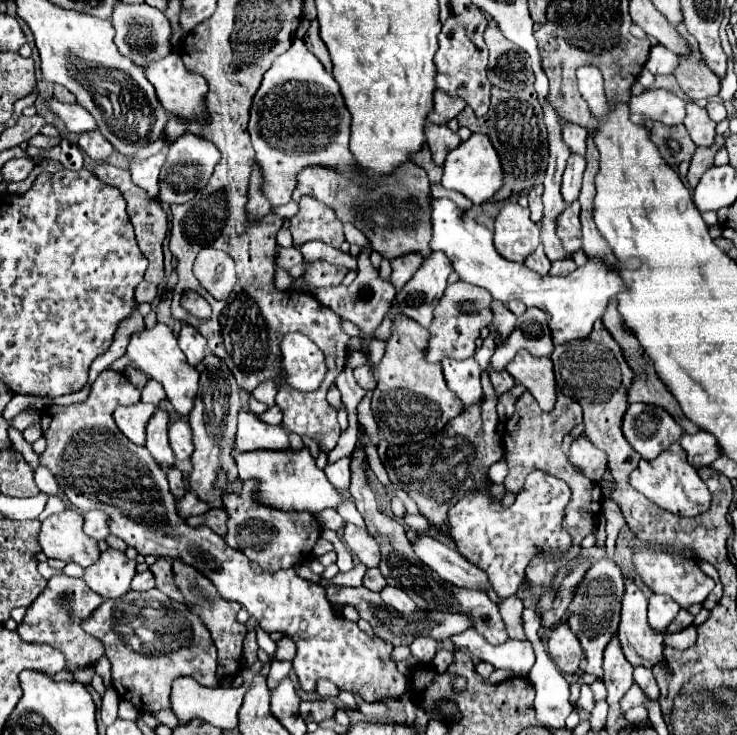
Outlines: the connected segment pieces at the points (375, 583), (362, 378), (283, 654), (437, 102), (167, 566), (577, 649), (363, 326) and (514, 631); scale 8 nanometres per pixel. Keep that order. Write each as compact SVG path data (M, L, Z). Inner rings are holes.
M369 569L369 571L365 573L363 585L365 585L367 589L371 589L371 591L377 591L377 593L379 593L379 591L387 585L387 581L385 581L385 577L381 575L381 571L379 571L379 569Z
M363 365L363 367L357 367L355 371L353 371L353 375L355 375L355 381L359 383L359 387L363 387L365 391L373 391L375 389L375 375L371 375L373 371L371 371L371 367L369 365Z
M283 635L279 641L277 641L277 653L275 653L277 659L293 659L295 657L295 643L291 637Z
M435 91L433 93L433 109L429 111L427 119L435 125L447 125L453 117L457 117L463 109L463 101L451 101L451 97L445 97L445 93Z
M157 559L149 569L151 569L151 573L155 575L155 581L157 581L157 589L159 589L159 591L163 591L163 593L165 593L169 599L173 599L173 601L185 603L181 591L177 589L177 585L175 585L175 581L173 581L171 561L167 561L167 559Z
M557 625L553 633L549 633L547 651L553 663L563 673L575 673L579 669L579 661L583 659L581 643L577 635L569 629L569 625Z
M359 255L359 267L357 267L357 277L355 281L345 287L345 285L337 285L337 287L321 287L313 291L315 299L323 305L327 305L329 309L333 309L339 317L345 317L349 321L353 321L363 333L365 333L365 341L363 341L363 349L367 353L367 343L373 339L373 331L379 327L379 323L383 321L383 317L387 315L387 311L393 305L393 299L397 295L395 287L379 277L379 271L371 265L367 255Z
M511 595L509 599L501 599L497 603L499 607L499 613L505 621L505 627L507 627L507 633L509 637L515 637L515 639L525 639L525 633L523 633L523 625L521 625L521 611L523 611L523 603Z

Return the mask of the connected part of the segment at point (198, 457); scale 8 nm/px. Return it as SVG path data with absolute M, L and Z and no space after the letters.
M207 353L203 359L203 373L199 377L199 393L195 399L195 407L189 415L189 425L193 423L193 443L195 451L191 455L193 471L189 475L191 491L207 501L211 507L223 507L221 495L215 487L215 469L227 469L227 473L235 473L235 465L231 465L231 449L235 447L235 431L237 431L237 413L241 409L241 389L235 383L231 369L219 359L215 353Z

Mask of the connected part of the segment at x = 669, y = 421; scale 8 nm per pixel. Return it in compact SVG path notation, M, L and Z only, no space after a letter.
M631 403L625 417L623 417L623 435L631 443L631 447L643 457L643 459L655 459L663 449L677 443L683 435L681 425L665 411L655 405L643 405L643 403Z

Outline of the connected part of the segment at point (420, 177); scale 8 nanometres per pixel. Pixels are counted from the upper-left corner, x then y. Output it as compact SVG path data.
M413 161L401 165L399 173L395 171L395 177L387 177L387 181L381 181L379 187L371 193L365 187L353 185L345 177L339 177L339 173L319 167L303 169L303 173L299 175L297 189L301 197L309 195L335 209L339 221L349 221L357 229L361 229L365 237L371 241L371 247L379 251L385 259L391 261L411 251L423 253L423 257L429 255L429 239L431 239L429 179L427 171L415 165Z

